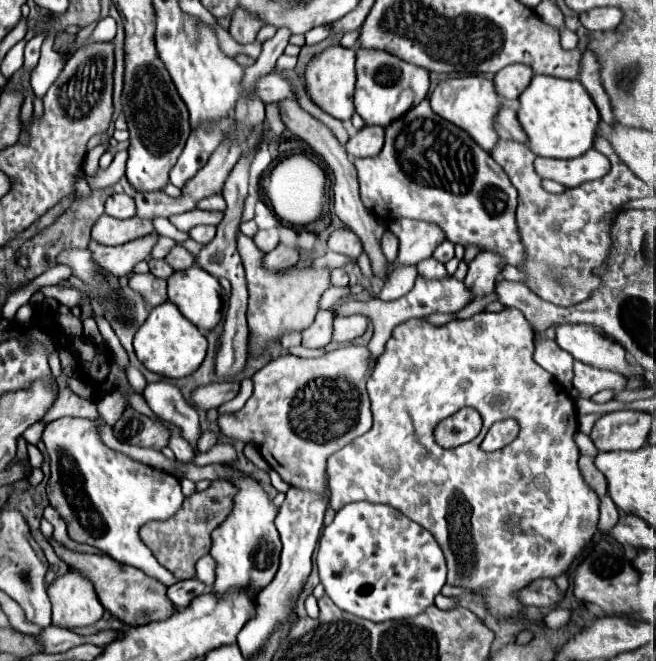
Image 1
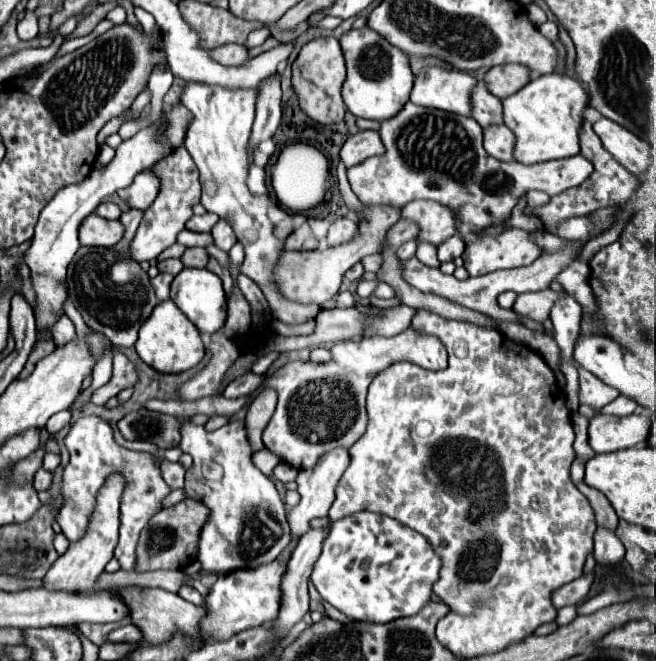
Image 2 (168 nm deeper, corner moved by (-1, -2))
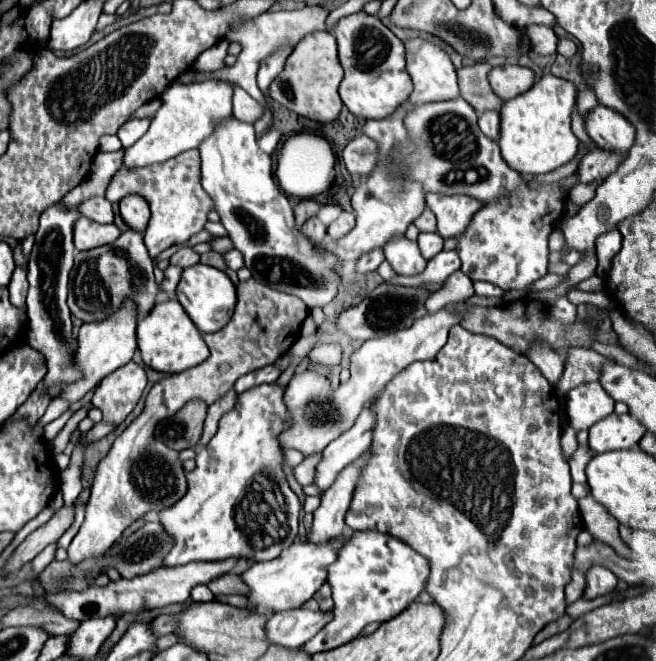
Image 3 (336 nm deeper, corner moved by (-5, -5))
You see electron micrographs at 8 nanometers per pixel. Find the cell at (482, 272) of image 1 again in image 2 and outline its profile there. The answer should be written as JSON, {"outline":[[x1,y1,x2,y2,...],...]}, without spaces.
{"outline":[[507,226,499,234,477,236,473,242,467,242,463,262,469,276,483,276,497,268,529,266,539,256,541,248,527,230]]}

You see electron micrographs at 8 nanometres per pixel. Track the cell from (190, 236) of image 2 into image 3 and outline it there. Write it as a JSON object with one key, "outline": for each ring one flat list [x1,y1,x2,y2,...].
{"outline":[[213,237,213,239,209,241,209,245,211,245,211,249,217,251,217,253,225,253,225,251,233,249,233,243,231,243,229,237]]}

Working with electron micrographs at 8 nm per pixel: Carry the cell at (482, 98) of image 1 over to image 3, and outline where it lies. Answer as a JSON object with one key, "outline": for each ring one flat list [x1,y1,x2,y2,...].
{"outline":[[411,39,405,41,407,49,407,71,413,79,413,93,409,95,409,103,421,105,421,103,435,103,435,101,449,101,459,97,459,81,457,81,457,71,449,59,449,55,439,49,437,45,431,45,421,39]]}

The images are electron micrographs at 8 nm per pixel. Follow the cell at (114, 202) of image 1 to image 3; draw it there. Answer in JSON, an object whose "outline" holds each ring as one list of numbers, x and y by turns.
{"outline":[[91,197,81,203,81,215,97,223,113,223,113,209,105,197]]}

